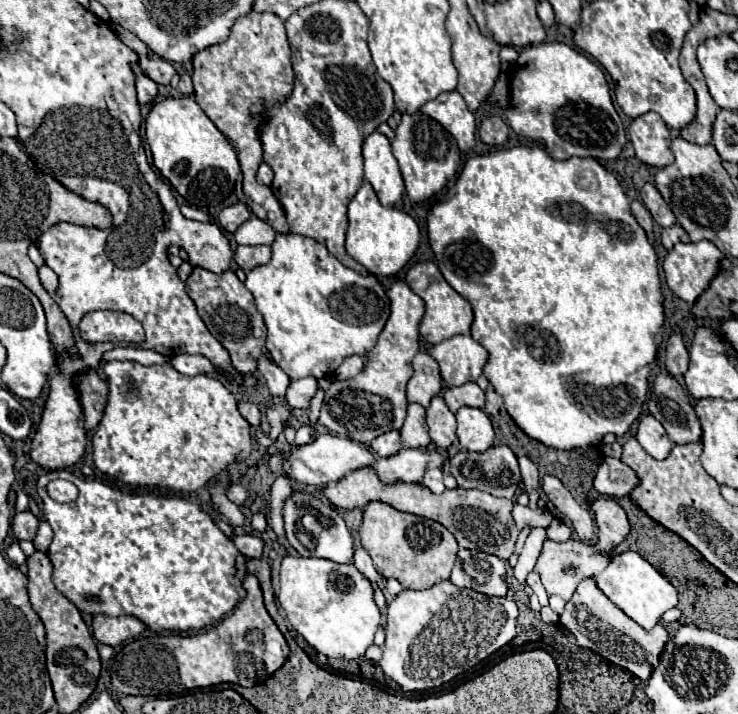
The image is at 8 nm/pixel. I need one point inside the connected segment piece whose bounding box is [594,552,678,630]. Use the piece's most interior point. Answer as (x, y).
(633, 584)

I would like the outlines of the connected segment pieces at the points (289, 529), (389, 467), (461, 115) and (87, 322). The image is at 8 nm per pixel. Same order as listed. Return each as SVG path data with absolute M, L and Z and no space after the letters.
M294 492L284 502L284 528L288 542L296 548L300 556L326 558L332 562L352 562L354 538L346 528L342 516L330 502L320 500L306 492Z
M369 446L368 450L375 456L373 467L376 468L382 482L422 482L422 476L428 468L442 468L446 456L432 448L402 448L390 458L379 457Z
M458 90L442 92L436 100L426 102L420 108L426 116L432 116L438 120L458 142L460 150L468 150L474 146L474 132L476 132L476 120L474 114L464 104L464 98Z
M88 312L78 324L80 336L86 342L144 342L144 328L138 320L124 312Z

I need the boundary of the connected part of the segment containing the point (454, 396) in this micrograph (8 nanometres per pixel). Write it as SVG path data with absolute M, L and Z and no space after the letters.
M468 382L464 386L454 386L454 388L446 388L442 394L446 406L456 412L462 406L474 406L474 408L482 408L484 406L484 392L480 390L480 386L476 382Z

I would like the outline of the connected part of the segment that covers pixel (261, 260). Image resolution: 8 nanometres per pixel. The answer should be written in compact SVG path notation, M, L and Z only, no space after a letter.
M236 246L234 260L244 272L250 272L270 260L270 246Z

